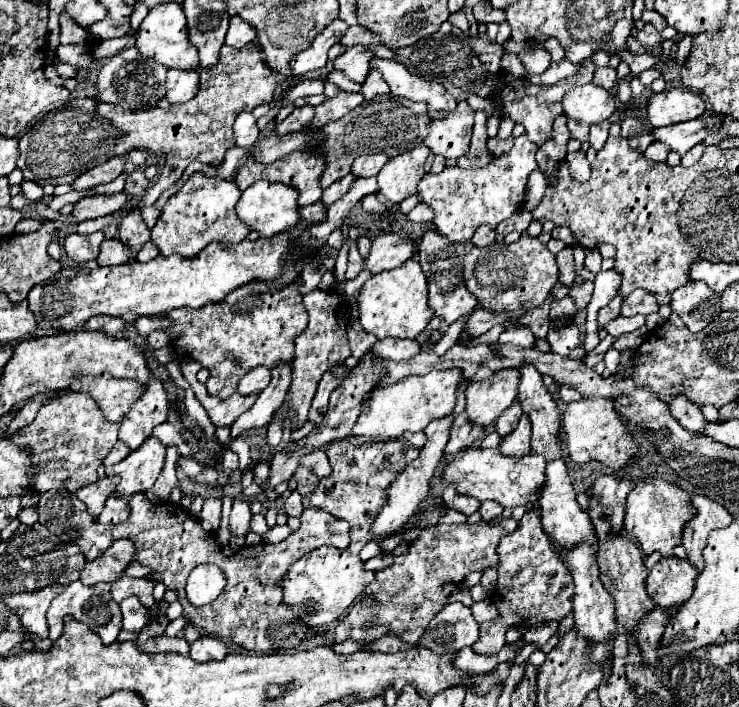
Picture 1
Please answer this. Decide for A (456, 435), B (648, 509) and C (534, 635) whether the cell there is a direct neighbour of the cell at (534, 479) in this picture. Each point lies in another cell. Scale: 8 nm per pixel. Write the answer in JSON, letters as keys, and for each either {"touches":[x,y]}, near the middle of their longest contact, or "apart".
{"A":{"touches":[462,449]},"B":"apart","C":"apart"}

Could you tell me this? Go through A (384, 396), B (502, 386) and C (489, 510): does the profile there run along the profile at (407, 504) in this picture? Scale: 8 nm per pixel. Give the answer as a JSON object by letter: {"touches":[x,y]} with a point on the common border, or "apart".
{"A":{"touches":[453,408]},"B":{"touches":[464,397]},"C":"apart"}

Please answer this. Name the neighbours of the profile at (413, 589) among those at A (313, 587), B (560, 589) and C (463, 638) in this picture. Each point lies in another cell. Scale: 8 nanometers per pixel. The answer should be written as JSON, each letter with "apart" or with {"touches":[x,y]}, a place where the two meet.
{"A":{"touches":[369,584]},"B":{"touches":[498,543]},"C":{"touches":[429,622]}}

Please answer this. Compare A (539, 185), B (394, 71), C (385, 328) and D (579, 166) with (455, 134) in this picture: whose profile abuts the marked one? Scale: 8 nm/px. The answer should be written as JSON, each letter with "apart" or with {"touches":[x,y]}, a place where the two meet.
{"A":"apart","B":{"touches":[445,114]},"C":"apart","D":"apart"}

